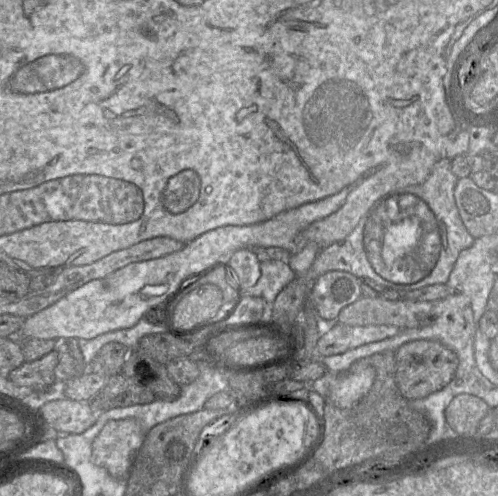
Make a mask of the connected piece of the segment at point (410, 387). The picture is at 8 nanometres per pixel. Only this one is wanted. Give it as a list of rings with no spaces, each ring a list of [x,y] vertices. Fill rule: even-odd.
[[[415,340],[402,345],[396,352],[395,379],[400,393],[408,400],[425,398],[446,386],[458,367],[454,351],[433,340]]]

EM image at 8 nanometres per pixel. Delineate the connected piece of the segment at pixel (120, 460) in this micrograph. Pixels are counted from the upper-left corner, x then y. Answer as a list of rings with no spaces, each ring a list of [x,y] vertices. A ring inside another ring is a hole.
[[[135,419],[108,421],[92,444],[92,461],[104,467],[115,479],[127,479],[134,459],[145,440],[144,433]]]

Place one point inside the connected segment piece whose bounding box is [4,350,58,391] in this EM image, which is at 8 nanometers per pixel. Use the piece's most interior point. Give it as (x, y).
(39, 375)

